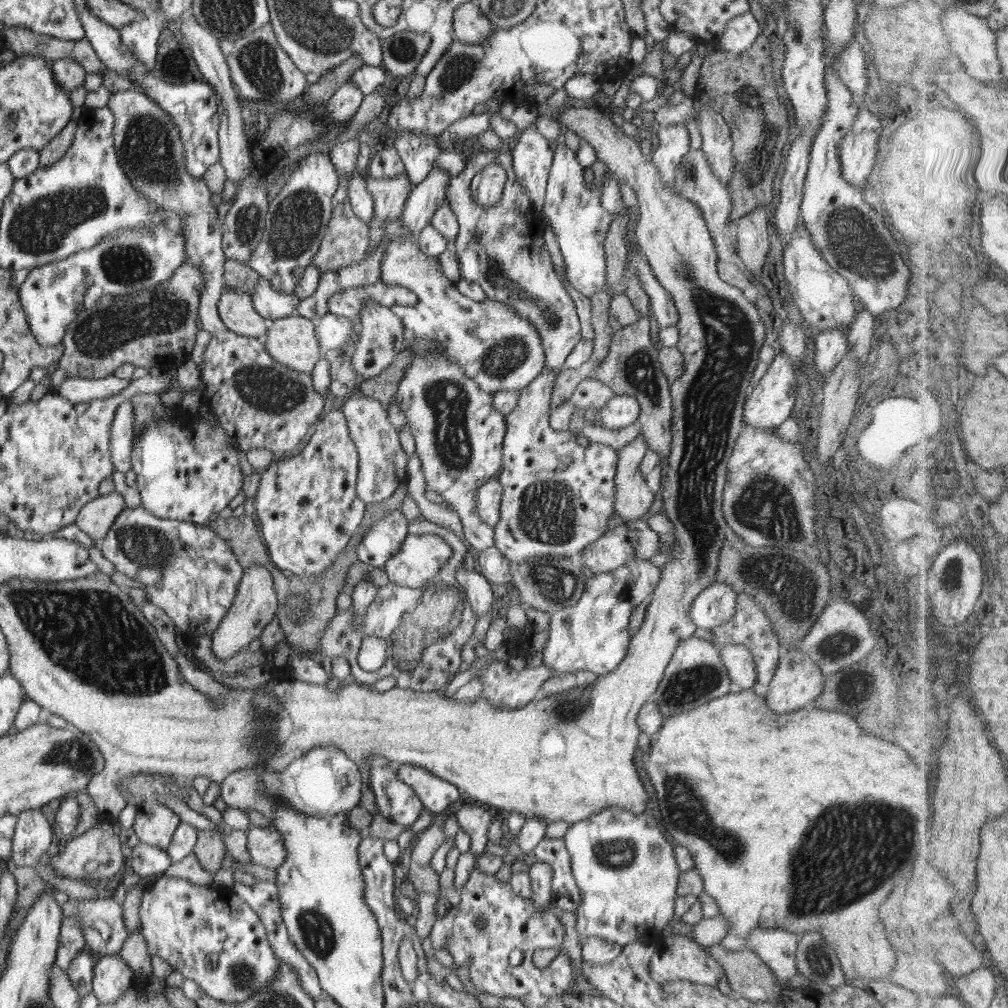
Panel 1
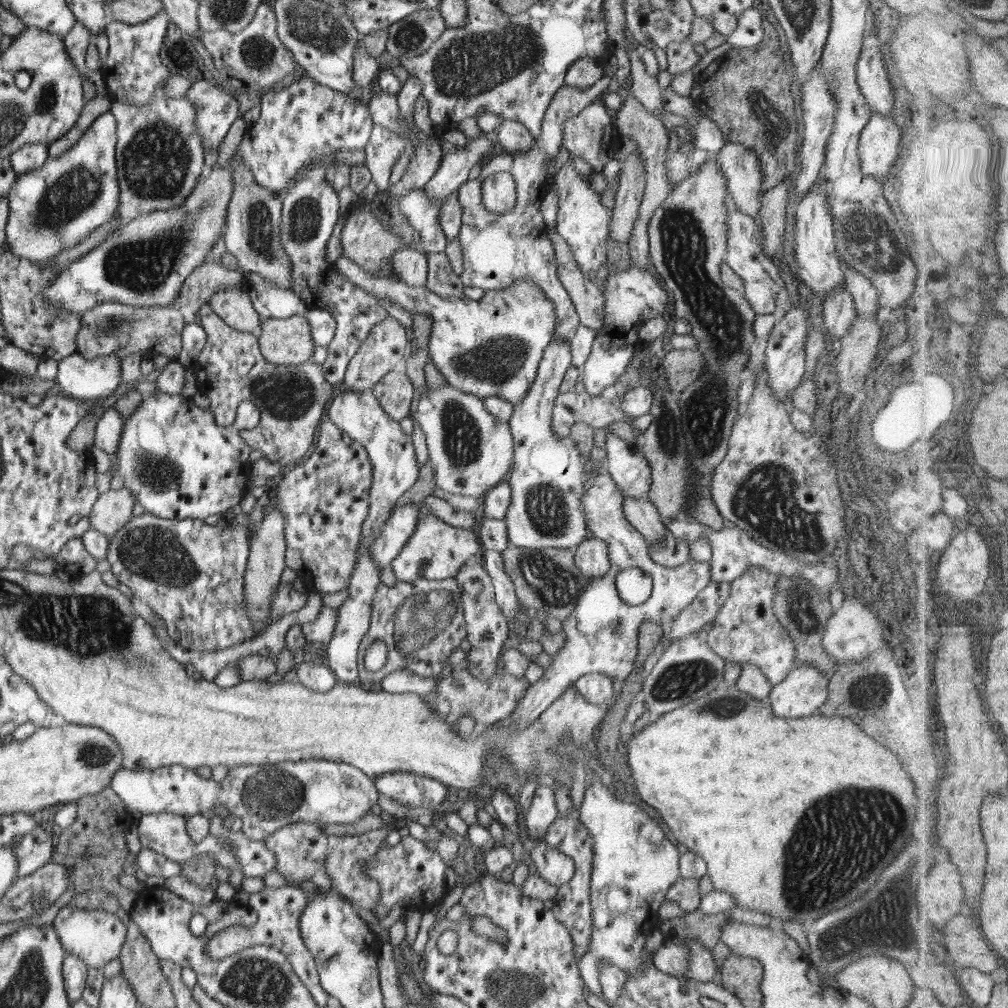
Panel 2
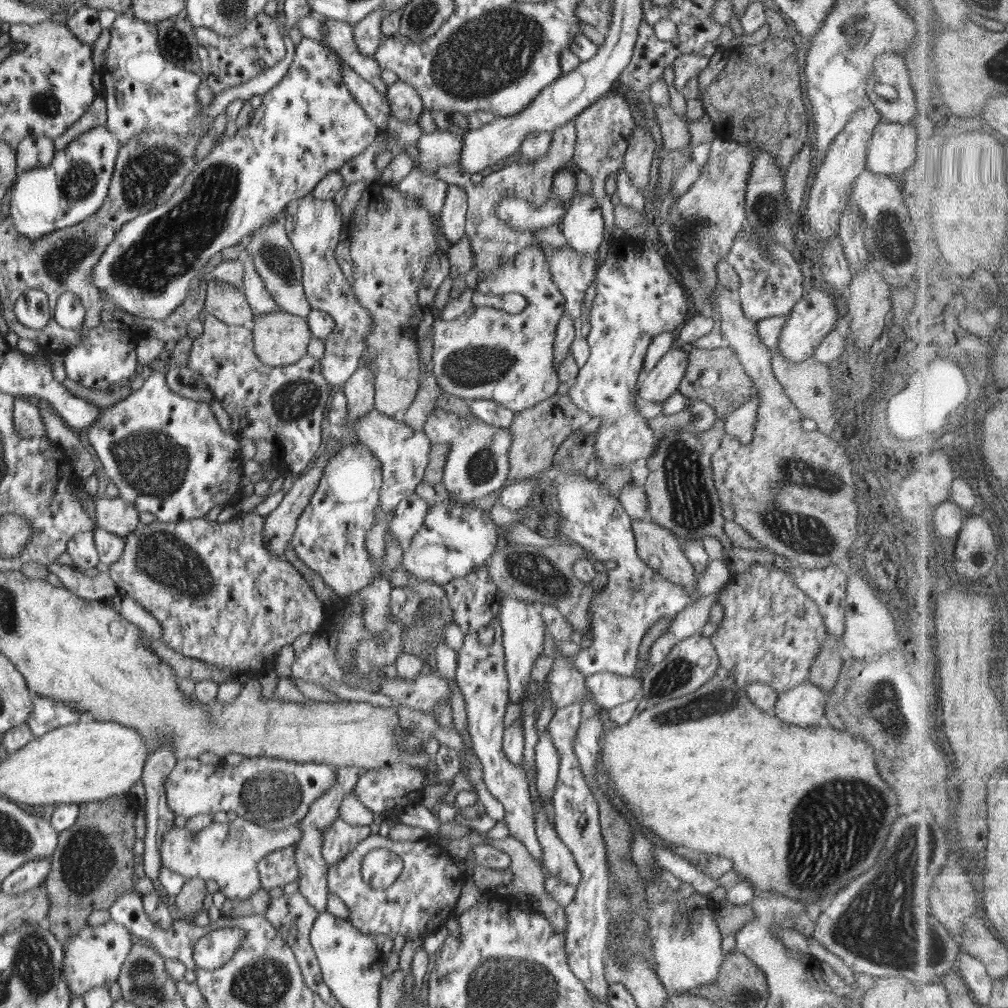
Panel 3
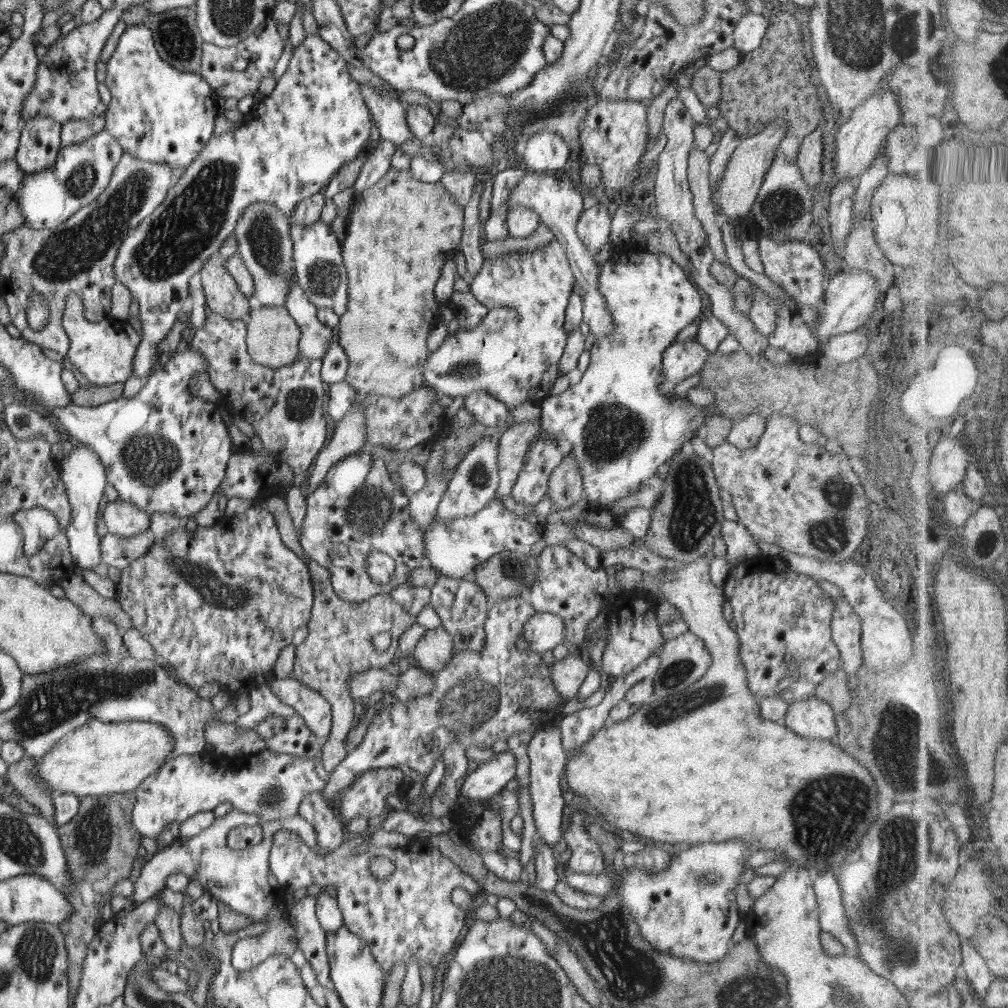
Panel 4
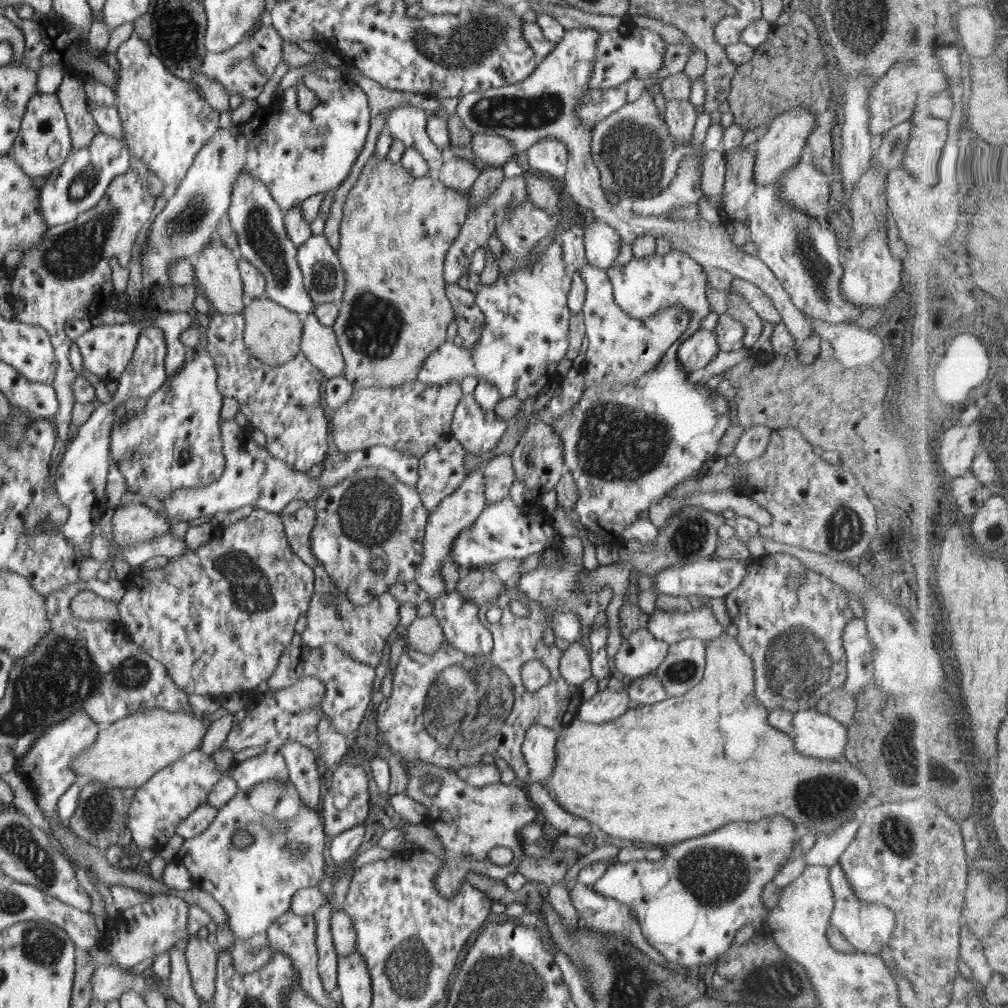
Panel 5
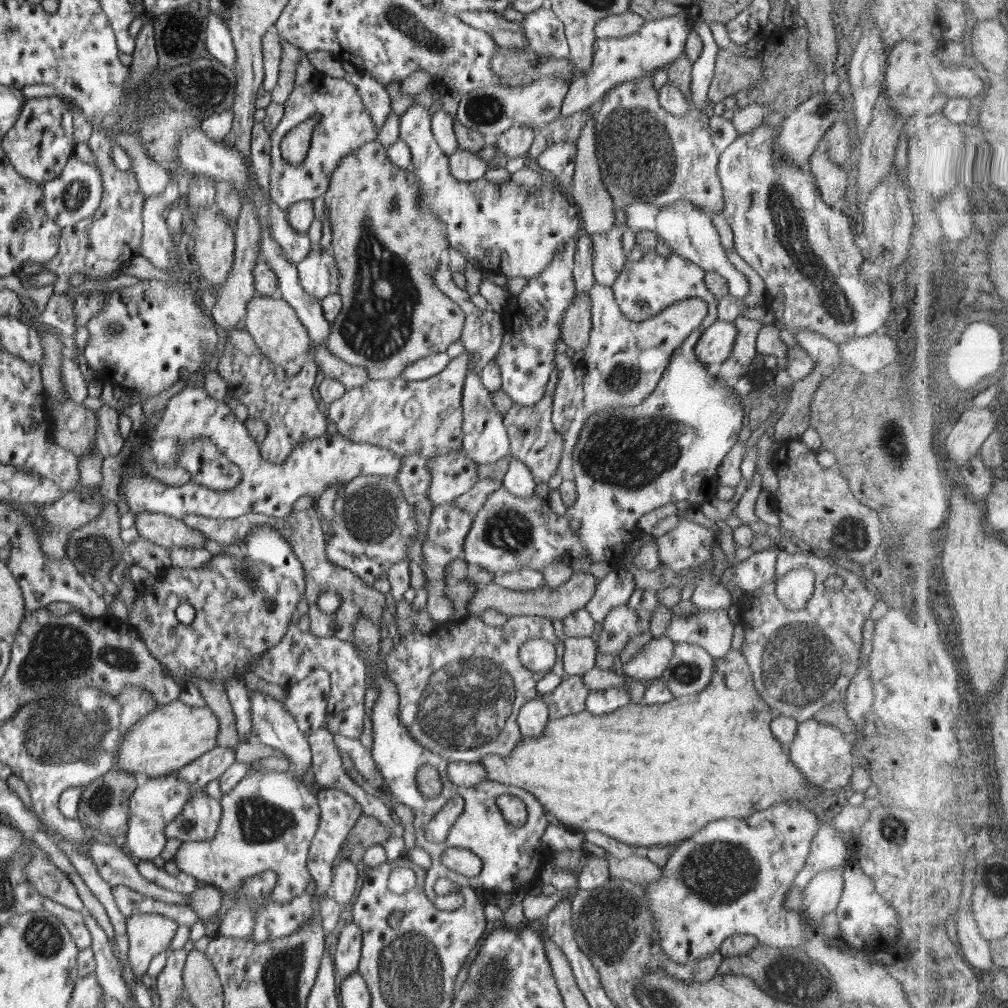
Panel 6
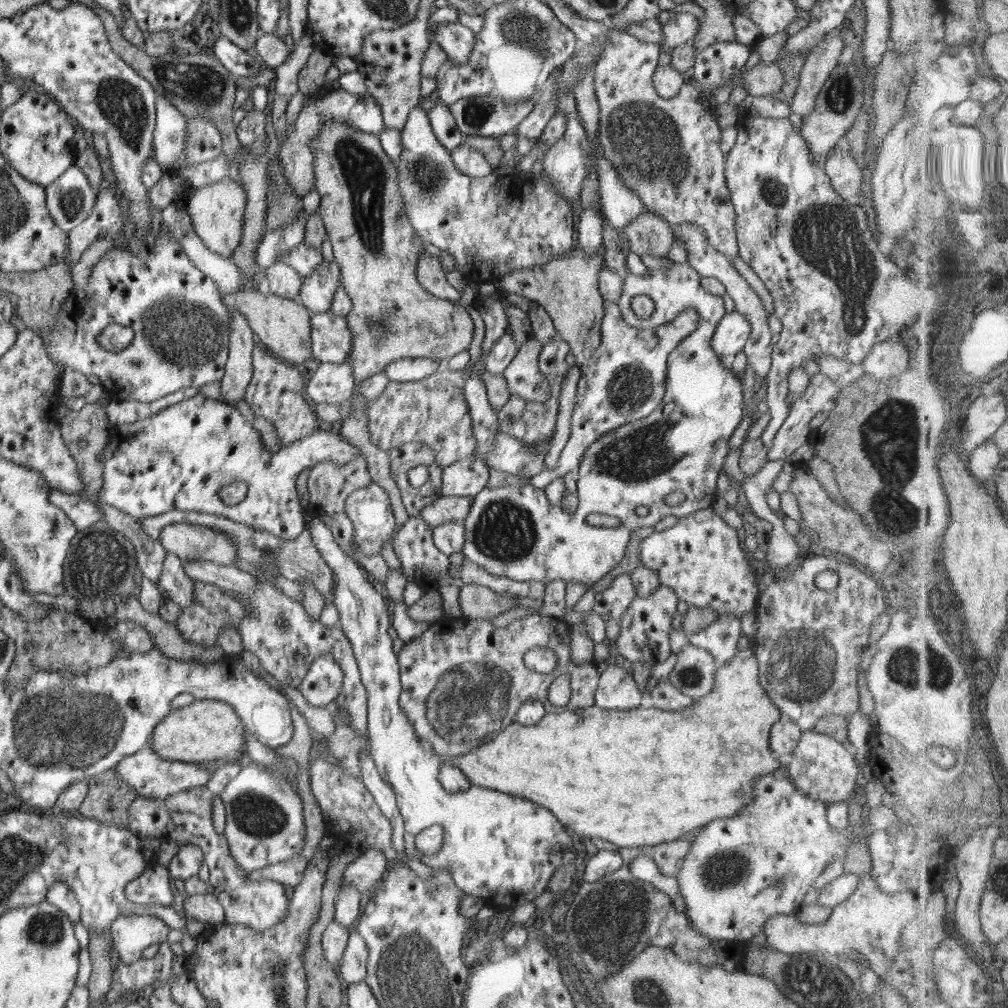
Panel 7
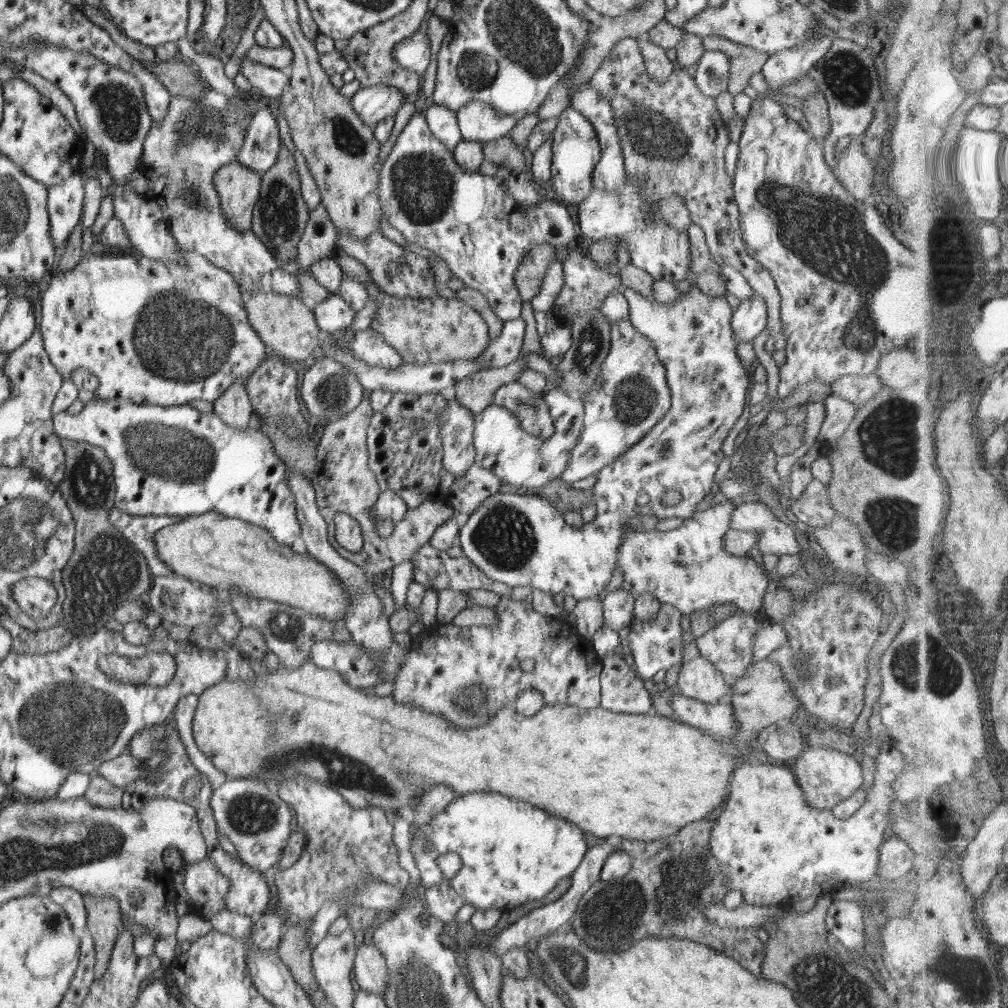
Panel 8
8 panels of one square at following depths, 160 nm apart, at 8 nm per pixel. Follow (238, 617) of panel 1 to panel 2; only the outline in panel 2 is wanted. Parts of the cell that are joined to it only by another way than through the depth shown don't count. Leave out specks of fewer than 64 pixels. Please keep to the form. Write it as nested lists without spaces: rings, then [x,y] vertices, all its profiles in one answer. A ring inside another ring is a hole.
[[[272,510],[265,515],[259,523],[258,532],[252,536],[250,544],[250,555],[248,555],[247,569],[244,573],[244,600],[247,602],[247,613],[257,626],[257,634],[262,632],[263,620],[269,617],[269,604],[276,592],[284,568],[284,552],[286,542],[284,542],[284,520],[280,510]]]

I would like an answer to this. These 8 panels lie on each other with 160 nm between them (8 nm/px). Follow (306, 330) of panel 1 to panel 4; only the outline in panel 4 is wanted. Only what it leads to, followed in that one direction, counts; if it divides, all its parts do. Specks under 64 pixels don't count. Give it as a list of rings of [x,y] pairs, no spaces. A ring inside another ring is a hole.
[[[284,305],[277,307],[261,306],[259,309],[250,311],[246,342],[247,351],[251,354],[254,362],[274,369],[292,364],[296,360],[300,354],[301,329],[288,313]]]

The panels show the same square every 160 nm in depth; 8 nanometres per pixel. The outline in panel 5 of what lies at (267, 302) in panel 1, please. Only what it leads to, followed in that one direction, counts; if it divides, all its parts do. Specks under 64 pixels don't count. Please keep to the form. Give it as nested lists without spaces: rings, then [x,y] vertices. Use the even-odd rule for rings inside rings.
[[[248,172],[240,174],[232,189],[228,214],[232,229],[238,238],[237,255],[244,257],[264,275],[266,281],[264,298],[285,306],[295,312],[301,320],[312,315],[316,305],[305,289],[297,259],[297,248],[288,238],[284,226],[285,212],[272,198],[268,188],[252,174]]]

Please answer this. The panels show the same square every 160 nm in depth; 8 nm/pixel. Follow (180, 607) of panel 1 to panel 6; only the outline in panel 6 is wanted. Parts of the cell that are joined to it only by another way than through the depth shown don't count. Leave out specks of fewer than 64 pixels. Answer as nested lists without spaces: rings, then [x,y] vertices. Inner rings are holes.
[[[266,525],[252,529],[244,541],[232,543],[221,554],[212,556],[202,568],[171,566],[159,577],[154,586],[139,586],[144,596],[151,596],[152,601],[140,604],[138,600],[134,601],[127,620],[135,626],[148,652],[162,666],[171,670],[174,676],[181,678],[183,684],[193,682],[194,677],[216,679],[223,684],[236,673],[243,675],[252,671],[253,662],[276,647],[286,634],[291,620],[297,616],[296,604],[300,602],[300,596],[306,594],[304,566],[296,559],[292,547],[282,534]],[[184,602],[196,610],[194,620],[189,625],[180,623],[175,615],[176,608]]]

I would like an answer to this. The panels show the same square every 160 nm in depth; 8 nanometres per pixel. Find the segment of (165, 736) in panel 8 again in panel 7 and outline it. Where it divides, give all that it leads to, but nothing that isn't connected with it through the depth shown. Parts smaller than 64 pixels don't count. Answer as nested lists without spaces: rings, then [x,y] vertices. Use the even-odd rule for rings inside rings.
[[[197,786],[198,798],[188,798],[192,794],[177,793],[166,799],[136,796],[128,809],[128,822],[133,831],[144,837],[169,838],[170,840],[189,843],[199,849],[200,857],[209,868],[209,884],[216,900],[222,905],[227,924],[241,924],[252,927],[255,931],[274,926],[283,921],[289,907],[284,886],[279,882],[264,877],[261,873],[251,875],[237,865],[231,855],[227,838],[216,833],[212,823],[213,794],[206,786]]]

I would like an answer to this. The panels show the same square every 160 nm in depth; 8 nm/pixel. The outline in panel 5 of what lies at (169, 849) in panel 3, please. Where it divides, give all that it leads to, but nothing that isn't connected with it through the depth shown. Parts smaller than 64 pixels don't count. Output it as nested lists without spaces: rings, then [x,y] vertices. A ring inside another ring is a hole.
[[[278,779],[261,780],[249,792],[238,789],[234,798],[217,810],[215,819],[202,834],[182,843],[175,862],[188,869],[194,886],[208,891],[218,901],[226,913],[235,938],[247,940],[256,934],[266,933],[267,928],[279,916],[290,910],[292,897],[298,890],[316,887],[321,882],[329,868],[326,844],[327,837],[320,813],[300,798],[294,783],[284,783]],[[239,830],[252,834],[252,846],[236,848],[234,834]],[[287,842],[304,844],[306,852],[301,857],[296,856],[286,848]]]

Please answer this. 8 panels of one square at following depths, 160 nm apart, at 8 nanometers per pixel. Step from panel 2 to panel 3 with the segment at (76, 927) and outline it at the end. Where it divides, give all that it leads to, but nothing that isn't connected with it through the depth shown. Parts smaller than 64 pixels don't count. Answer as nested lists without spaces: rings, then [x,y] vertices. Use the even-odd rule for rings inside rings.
[[[114,920],[98,926],[86,925],[78,934],[71,936],[65,946],[67,958],[64,961],[67,979],[71,985],[72,997],[83,997],[92,988],[106,986],[108,990],[117,982],[126,956],[135,939],[129,930]]]

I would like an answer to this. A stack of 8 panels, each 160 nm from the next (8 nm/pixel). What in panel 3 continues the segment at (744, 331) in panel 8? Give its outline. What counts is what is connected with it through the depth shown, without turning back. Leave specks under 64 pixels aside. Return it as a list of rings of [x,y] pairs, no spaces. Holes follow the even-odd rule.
[[[678,344],[670,349],[648,372],[647,378],[637,390],[642,401],[664,402],[676,392],[689,361],[689,348]],[[644,390],[644,392],[642,392]],[[644,394],[644,396],[642,396]]]

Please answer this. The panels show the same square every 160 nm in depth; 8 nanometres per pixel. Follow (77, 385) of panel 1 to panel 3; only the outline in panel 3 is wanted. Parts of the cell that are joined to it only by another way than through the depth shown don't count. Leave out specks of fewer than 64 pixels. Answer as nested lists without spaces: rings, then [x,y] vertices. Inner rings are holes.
[[[98,325],[94,329],[86,329],[83,332],[83,341],[66,352],[63,363],[67,377],[89,389],[106,389],[115,382],[134,376],[139,365],[137,343],[132,336],[131,330],[112,329],[112,325]]]

